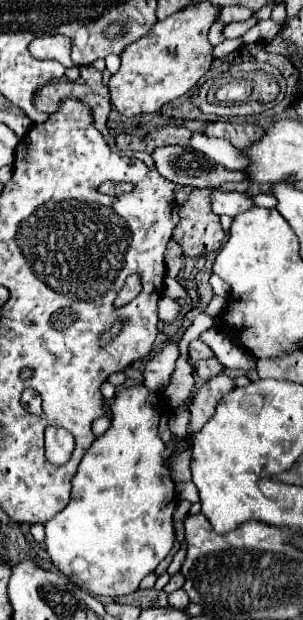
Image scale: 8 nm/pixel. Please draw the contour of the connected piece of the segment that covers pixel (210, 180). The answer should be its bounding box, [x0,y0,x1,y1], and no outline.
[151,146,245,188]

